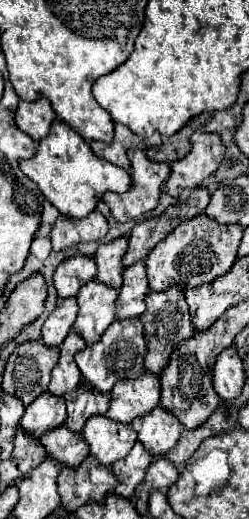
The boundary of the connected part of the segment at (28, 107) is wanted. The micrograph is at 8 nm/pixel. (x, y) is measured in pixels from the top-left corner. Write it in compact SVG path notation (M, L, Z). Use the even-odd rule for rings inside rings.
M44 96L36 98L32 102L20 100L18 110L16 110L18 128L22 128L22 132L32 136L36 142L48 134L54 118L56 118L56 112L52 110L50 102Z

